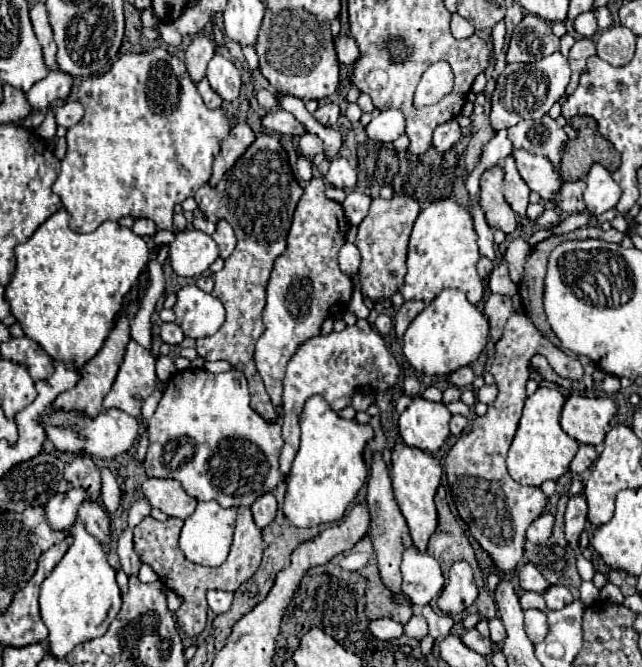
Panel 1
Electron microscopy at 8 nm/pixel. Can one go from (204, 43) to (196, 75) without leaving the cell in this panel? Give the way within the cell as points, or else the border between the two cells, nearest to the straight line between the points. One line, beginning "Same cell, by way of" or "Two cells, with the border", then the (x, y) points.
Same cell, by way of (202, 59)

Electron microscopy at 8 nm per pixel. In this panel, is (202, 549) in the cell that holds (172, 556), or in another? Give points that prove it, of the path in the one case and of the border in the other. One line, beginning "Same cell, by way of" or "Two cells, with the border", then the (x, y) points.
Two cells, with the border (184, 520), (179, 546), (186, 559), (204, 567), (219, 567), (228, 558), (233, 543), (237, 508)

